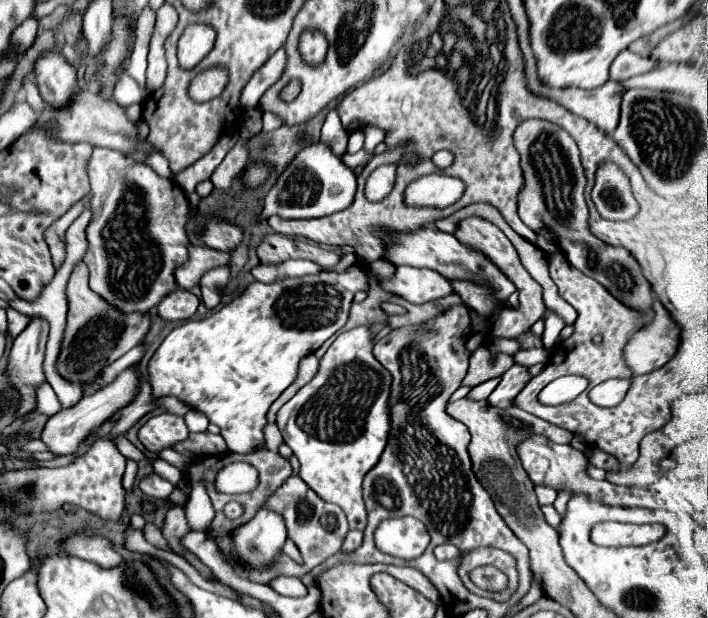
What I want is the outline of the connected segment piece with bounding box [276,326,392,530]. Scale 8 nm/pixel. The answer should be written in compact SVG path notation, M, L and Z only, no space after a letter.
M356 326L340 332L320 360L318 374L296 392L280 410L276 424L284 442L292 448L300 462L300 478L326 502L338 504L348 518L352 530L366 528L366 508L362 500L362 478L380 460L390 434L390 372L372 354L374 336L368 326Z

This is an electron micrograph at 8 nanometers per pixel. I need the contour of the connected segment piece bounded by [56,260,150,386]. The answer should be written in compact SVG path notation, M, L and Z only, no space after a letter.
M81 260L76 263L70 280L66 284L66 300L68 300L68 320L64 328L64 338L60 344L60 356L56 362L56 370L62 378L72 384L86 386L94 382L102 370L124 356L134 346L142 344L148 328L150 328L150 314L140 312L120 312L112 304L108 304L102 296L90 290L88 284L89 270Z

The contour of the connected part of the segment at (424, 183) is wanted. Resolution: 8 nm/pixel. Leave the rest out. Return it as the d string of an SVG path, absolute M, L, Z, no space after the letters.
M444 174L422 176L408 184L404 204L414 208L446 208L462 198L466 184L458 178Z

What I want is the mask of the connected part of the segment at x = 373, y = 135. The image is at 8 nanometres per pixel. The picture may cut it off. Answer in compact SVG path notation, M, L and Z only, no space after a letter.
M368 126L368 128L364 128L364 134L366 134L364 150L366 150L370 156L374 156L376 146L384 140L384 132L380 132L380 130L378 130L378 128L374 128L374 126Z

